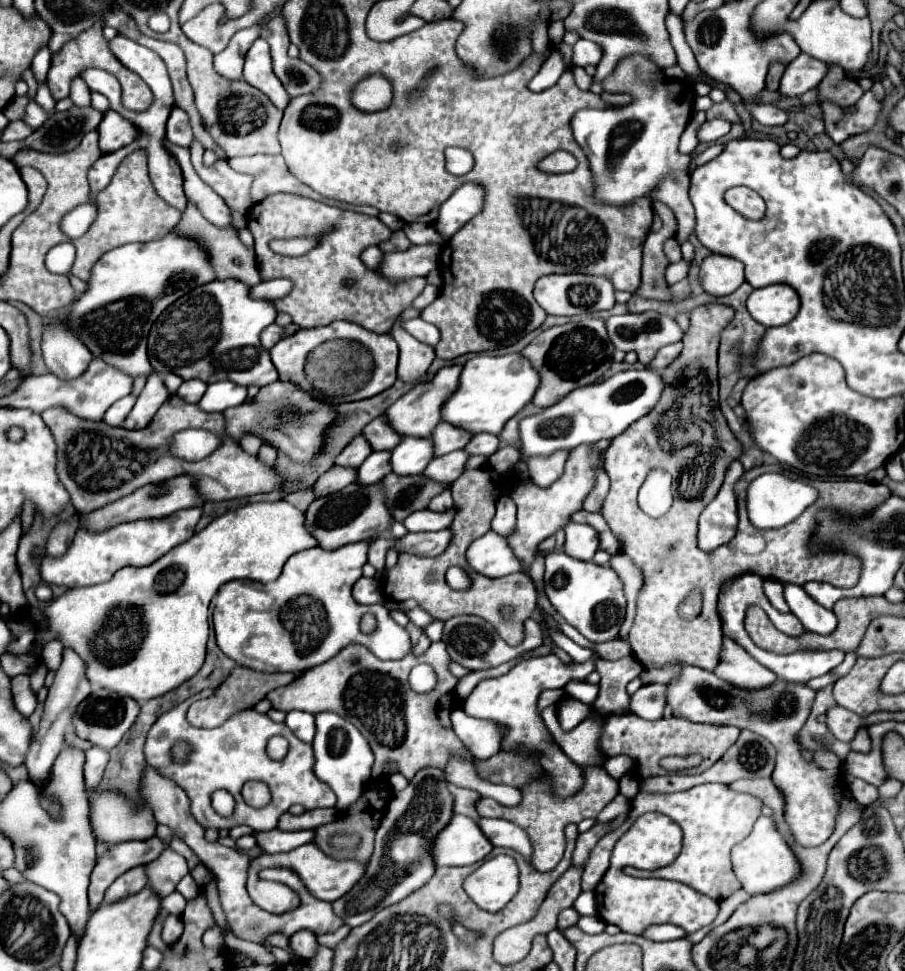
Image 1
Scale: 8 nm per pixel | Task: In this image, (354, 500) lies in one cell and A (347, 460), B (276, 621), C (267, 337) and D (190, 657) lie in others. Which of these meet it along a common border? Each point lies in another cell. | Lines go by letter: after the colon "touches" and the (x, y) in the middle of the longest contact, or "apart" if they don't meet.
A: apart
B: touches (345, 544)
C: apart
D: touches (306, 530)

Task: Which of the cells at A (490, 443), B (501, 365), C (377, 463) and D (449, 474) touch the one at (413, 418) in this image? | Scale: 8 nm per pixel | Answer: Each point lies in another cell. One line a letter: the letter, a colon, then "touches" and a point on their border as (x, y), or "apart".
A: apart
B: touches (450, 393)
C: apart
D: apart

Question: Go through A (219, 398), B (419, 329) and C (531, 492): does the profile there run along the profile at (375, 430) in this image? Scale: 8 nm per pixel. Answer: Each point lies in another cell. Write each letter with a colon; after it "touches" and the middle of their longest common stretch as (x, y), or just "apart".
A: apart
B: apart
C: apart

